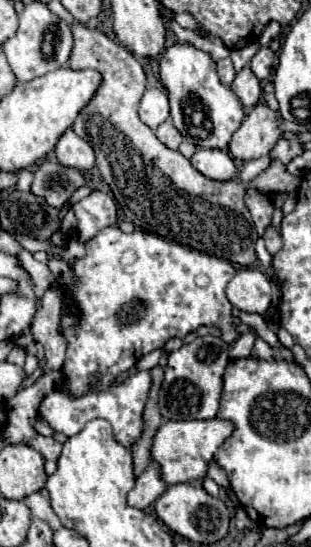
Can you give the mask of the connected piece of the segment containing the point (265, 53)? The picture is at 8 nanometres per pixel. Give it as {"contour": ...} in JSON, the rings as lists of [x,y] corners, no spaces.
{"contour":[[[261,48],[253,60],[251,60],[251,70],[259,80],[265,80],[271,76],[273,70],[273,62],[275,62],[275,54],[271,48]]]}

